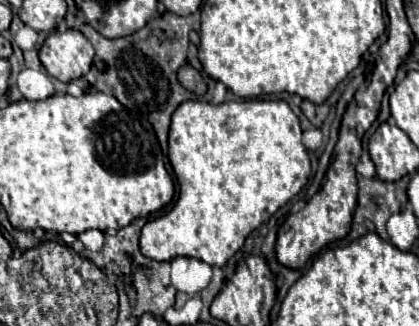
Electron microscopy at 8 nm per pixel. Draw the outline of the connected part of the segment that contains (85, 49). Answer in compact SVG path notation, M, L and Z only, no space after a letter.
M68 29L64 33L54 31L44 41L44 45L40 49L40 61L42 61L44 69L48 71L48 75L52 75L52 77L56 77L58 81L64 81L64 83L70 83L74 79L84 77L90 71L92 59L94 59L94 47L92 47L92 43L80 31L76 31L76 29Z

